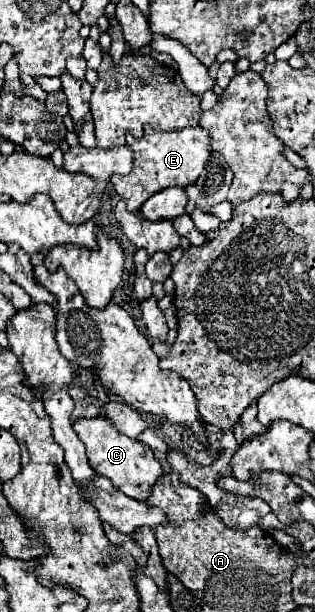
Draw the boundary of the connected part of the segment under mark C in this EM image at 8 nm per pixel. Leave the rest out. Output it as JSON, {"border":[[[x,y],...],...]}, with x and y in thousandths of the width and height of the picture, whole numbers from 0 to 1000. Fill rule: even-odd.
{"border":[[[317,678],[298,685],[254,685],[235,691],[235,704],[248,708],[254,721],[273,727],[273,743],[286,753],[286,763],[311,773],[343,779],[368,799],[400,806],[406,812],[432,819],[463,819],[483,806],[483,796],[514,779],[514,763],[489,750],[483,734],[463,724],[444,724],[432,717],[413,717],[406,711],[381,708],[356,685]]]}

